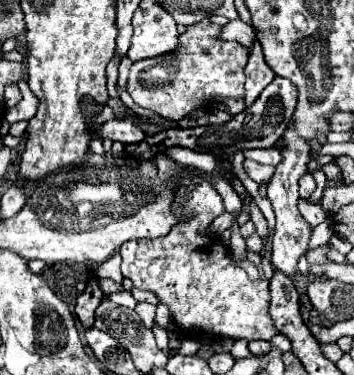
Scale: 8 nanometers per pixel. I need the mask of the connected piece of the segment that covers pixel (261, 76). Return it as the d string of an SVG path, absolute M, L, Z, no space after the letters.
M258 41L255 42L251 49L244 73L246 76L244 103L248 108L275 77L275 73L265 62L262 47Z

